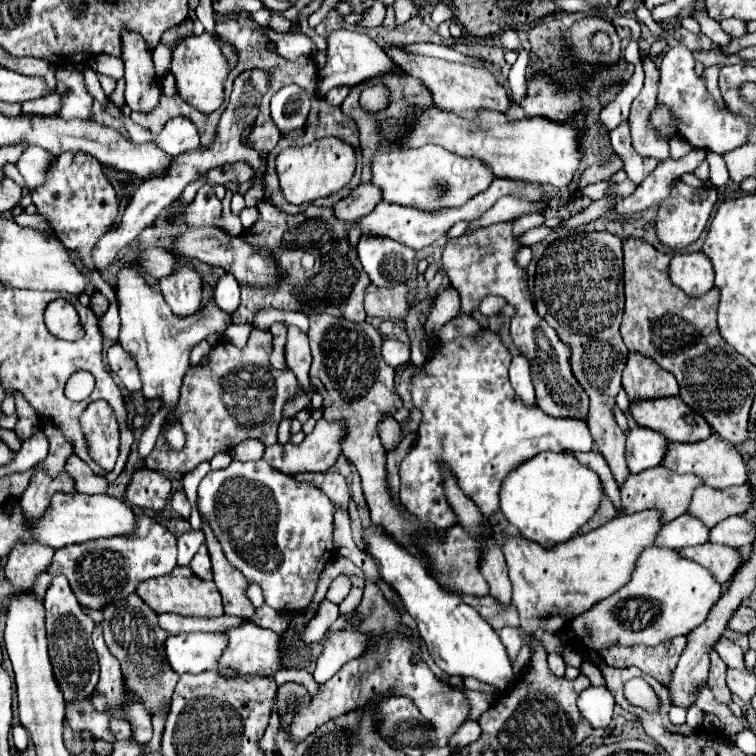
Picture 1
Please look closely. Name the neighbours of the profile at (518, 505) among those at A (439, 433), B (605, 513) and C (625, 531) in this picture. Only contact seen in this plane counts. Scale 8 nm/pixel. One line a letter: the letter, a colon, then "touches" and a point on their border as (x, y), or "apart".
A: touches (521, 463)
B: touches (594, 513)
C: touches (547, 546)

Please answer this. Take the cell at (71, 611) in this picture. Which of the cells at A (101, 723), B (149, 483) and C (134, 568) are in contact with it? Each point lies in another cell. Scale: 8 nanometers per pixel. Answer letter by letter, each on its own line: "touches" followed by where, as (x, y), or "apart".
A: touches (77, 698)
B: apart
C: touches (70, 586)

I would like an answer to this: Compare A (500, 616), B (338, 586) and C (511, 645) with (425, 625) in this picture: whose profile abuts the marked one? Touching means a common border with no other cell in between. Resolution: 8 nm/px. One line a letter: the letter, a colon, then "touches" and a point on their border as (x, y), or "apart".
A: touches (479, 614)
B: apart
C: touches (505, 647)

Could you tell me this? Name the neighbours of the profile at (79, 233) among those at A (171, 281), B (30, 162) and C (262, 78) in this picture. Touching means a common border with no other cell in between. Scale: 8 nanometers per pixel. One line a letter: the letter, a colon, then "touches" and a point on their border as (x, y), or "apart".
A: apart
B: touches (44, 175)
C: touches (101, 236)

